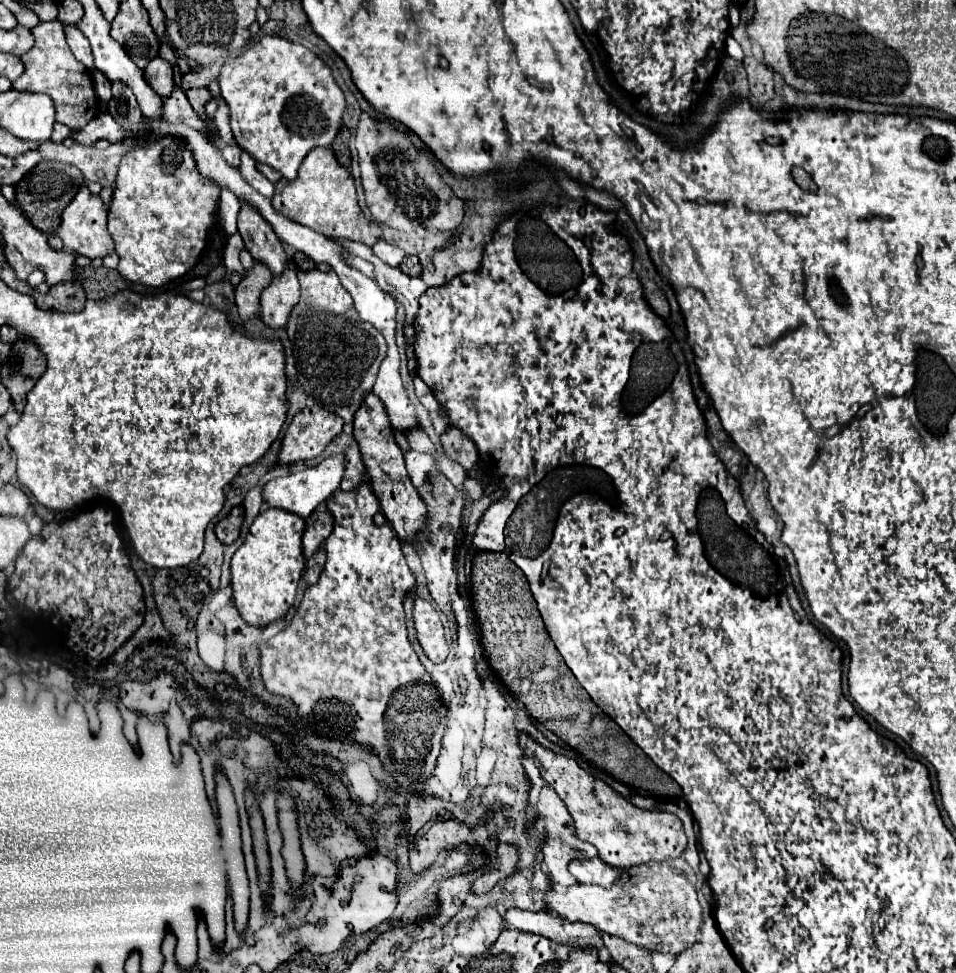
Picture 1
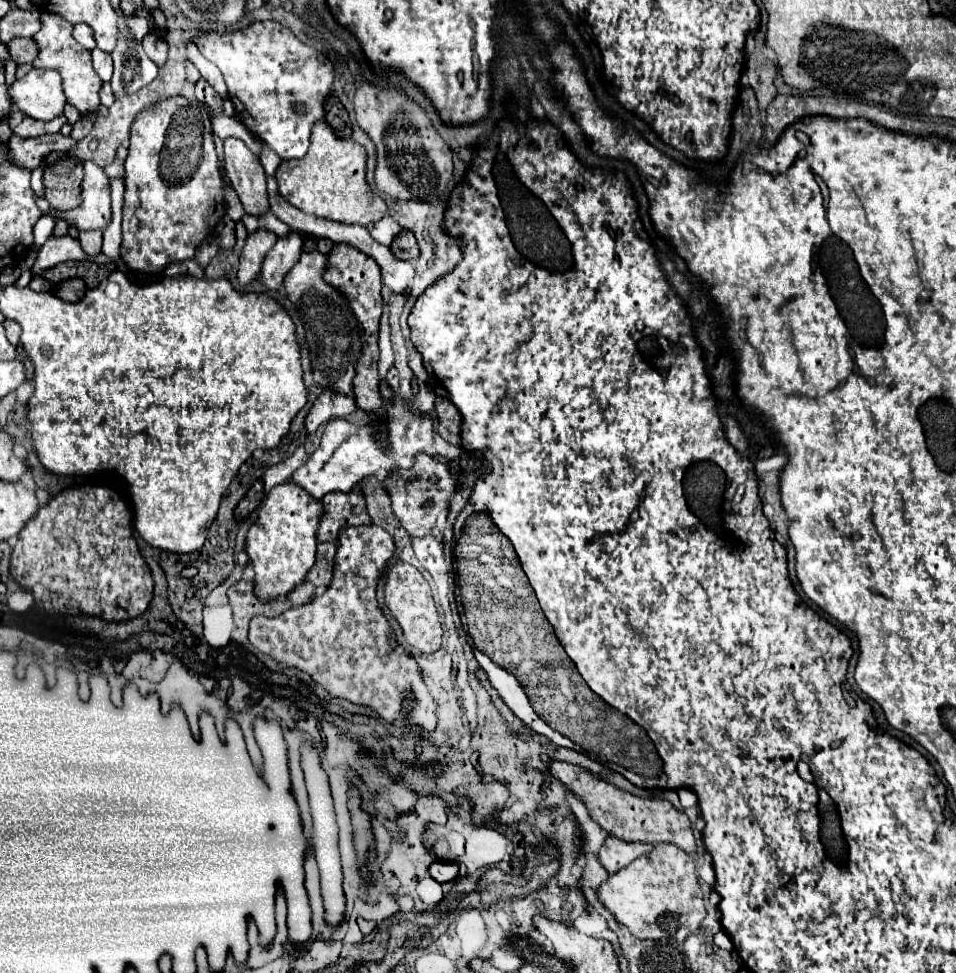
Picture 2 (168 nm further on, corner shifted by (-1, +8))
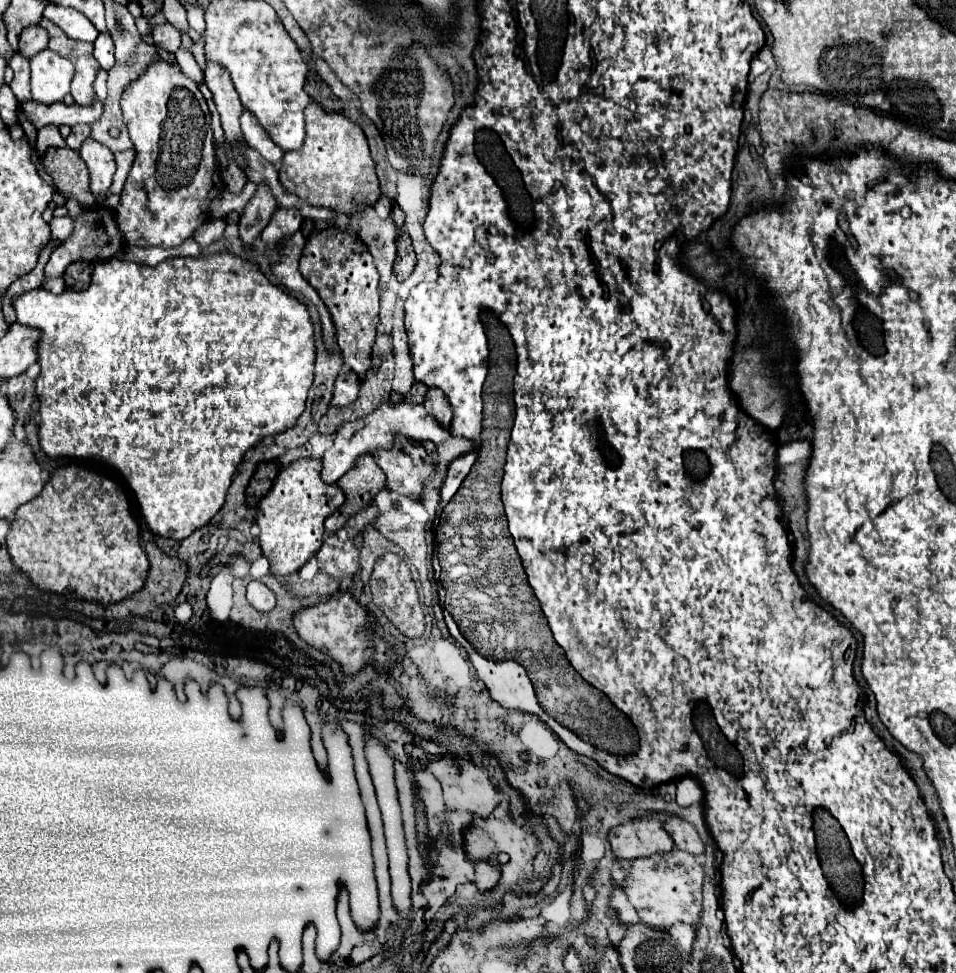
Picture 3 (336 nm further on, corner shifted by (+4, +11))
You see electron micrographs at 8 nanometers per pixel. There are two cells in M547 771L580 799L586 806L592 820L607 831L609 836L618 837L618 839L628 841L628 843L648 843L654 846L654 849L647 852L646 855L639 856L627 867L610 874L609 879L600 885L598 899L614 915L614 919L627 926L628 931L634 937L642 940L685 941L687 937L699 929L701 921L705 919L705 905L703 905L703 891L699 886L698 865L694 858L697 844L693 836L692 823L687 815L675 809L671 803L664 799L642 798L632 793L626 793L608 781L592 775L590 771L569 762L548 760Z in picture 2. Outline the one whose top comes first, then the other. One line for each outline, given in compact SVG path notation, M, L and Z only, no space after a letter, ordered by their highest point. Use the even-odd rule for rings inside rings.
M548 760L547 771L580 799L592 820L607 831L609 836L618 837L628 843L648 843L653 846L661 842L671 843L691 856L696 854L697 844L690 819L664 799L642 798L626 793L608 781L592 775L590 771L569 762Z
M661 842L654 845L654 849L646 855L639 856L627 867L610 874L609 879L600 885L598 899L604 907L614 915L618 923L628 927L628 931L642 940L653 941L685 941L694 931L699 929L701 921L705 919L705 905L703 905L703 891L699 886L700 877L698 865L694 856L672 845Z

